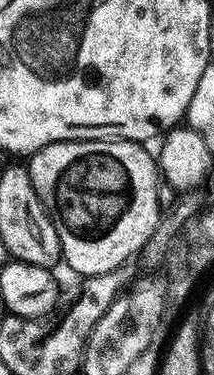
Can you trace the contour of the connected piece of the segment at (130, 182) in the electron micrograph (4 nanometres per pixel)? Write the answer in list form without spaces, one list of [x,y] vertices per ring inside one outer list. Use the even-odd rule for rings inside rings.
[[[110,139],[111,141],[54,141],[36,153],[30,154],[29,168],[33,187],[50,212],[55,230],[59,232],[62,260],[73,272],[83,277],[113,271],[119,265],[132,260],[160,228],[161,210],[157,199],[157,187],[161,174],[150,148],[137,141]]]

